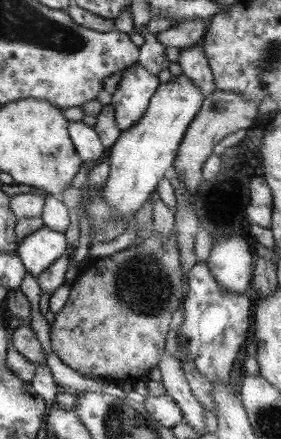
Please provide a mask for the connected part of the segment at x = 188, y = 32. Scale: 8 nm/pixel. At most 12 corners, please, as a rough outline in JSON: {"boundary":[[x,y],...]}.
{"boundary":[[206,20],[182,21],[156,34],[166,49],[196,44]]}

